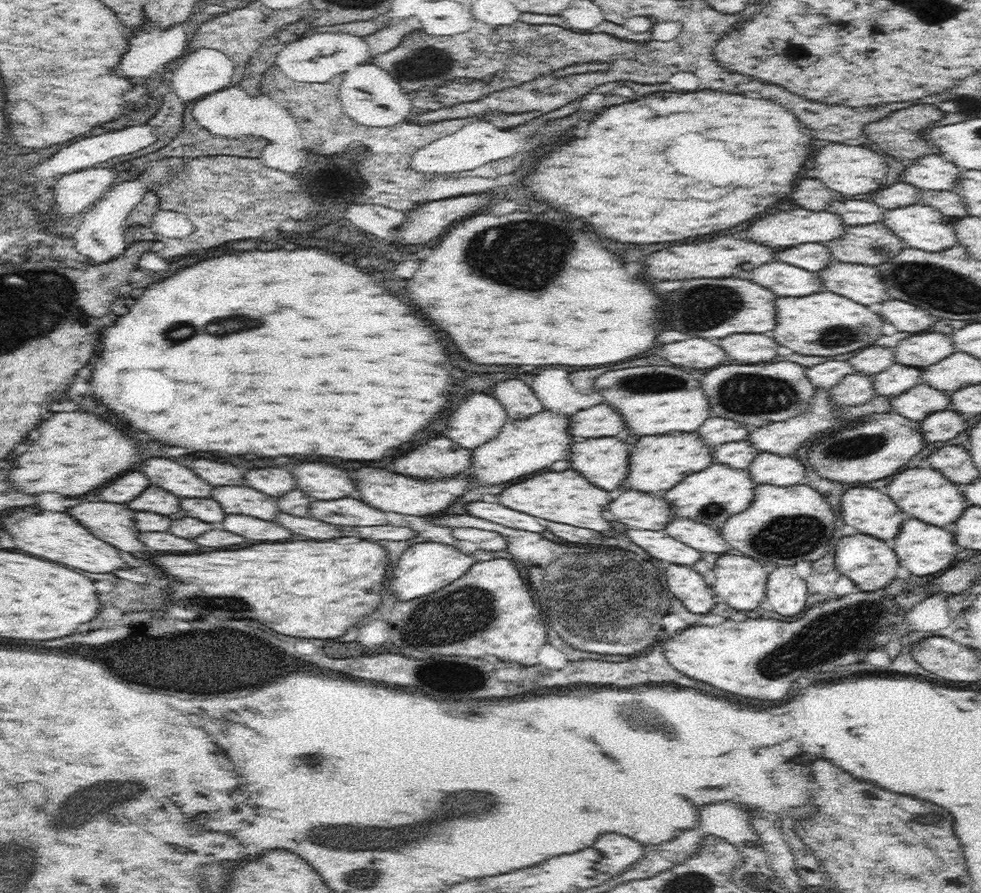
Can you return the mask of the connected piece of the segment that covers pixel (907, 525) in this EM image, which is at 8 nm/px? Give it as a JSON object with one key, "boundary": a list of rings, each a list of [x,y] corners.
{"boundary":[[[910,517],[900,528],[891,545],[898,557],[900,566],[904,566],[916,576],[928,576],[948,570],[956,564],[956,553],[959,550],[954,543],[952,528],[934,526],[914,517]]]}

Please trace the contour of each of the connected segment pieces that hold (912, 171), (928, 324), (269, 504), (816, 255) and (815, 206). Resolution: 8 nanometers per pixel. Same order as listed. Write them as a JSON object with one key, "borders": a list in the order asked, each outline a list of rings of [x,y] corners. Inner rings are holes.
{"borders":[[[[939,154],[924,155],[906,163],[902,180],[923,190],[955,190],[962,168]]],[[[886,299],[882,301],[880,316],[889,321],[899,332],[922,333],[932,331],[936,319],[927,310],[908,304],[903,300]]],[[[218,486],[212,492],[226,514],[248,514],[262,520],[272,520],[276,516],[276,498],[266,496],[248,486]]],[[[815,242],[797,244],[775,254],[774,260],[793,264],[810,272],[819,272],[833,262],[827,245]]],[[[804,178],[792,192],[793,204],[813,211],[825,211],[832,200],[844,200],[839,192],[830,190],[820,180]]]]}

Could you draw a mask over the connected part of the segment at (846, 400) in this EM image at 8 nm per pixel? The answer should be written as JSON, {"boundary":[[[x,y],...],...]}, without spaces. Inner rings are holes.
{"boundary":[[[852,373],[828,390],[830,403],[834,407],[846,408],[872,400],[874,394],[874,380],[872,375]]]}

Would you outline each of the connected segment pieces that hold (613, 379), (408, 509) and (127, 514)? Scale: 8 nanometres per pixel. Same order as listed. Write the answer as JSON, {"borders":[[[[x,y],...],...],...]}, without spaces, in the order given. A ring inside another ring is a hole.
{"borders":[[[[640,366],[640,368],[622,368],[622,370],[612,370],[612,372],[606,372],[606,374],[602,374],[596,382],[594,382],[594,388],[598,390],[598,392],[604,396],[604,402],[608,402],[610,406],[614,406],[622,416],[624,416],[624,420],[626,420],[626,428],[627,431],[624,434],[630,433],[638,436],[656,436],[656,435],[665,435],[672,434],[675,432],[694,432],[698,430],[698,427],[708,418],[710,417],[711,406],[709,405],[708,397],[706,397],[706,393],[704,393],[704,389],[701,388],[700,382],[692,376],[692,374],[688,374],[688,372],[684,372],[684,368],[676,368],[676,366]]],[[[370,466],[358,468],[354,472],[354,482],[360,492],[360,498],[364,500],[364,503],[370,504],[370,507],[384,512],[411,515],[428,515],[443,511],[452,505],[459,496],[474,487],[474,482],[464,475],[432,480],[416,479],[410,476],[400,476],[396,472],[388,472],[384,468],[370,468]]],[[[82,502],[70,510],[72,516],[86,526],[94,536],[114,544],[119,551],[142,552],[146,546],[138,539],[134,510],[128,504],[112,502]]]]}

